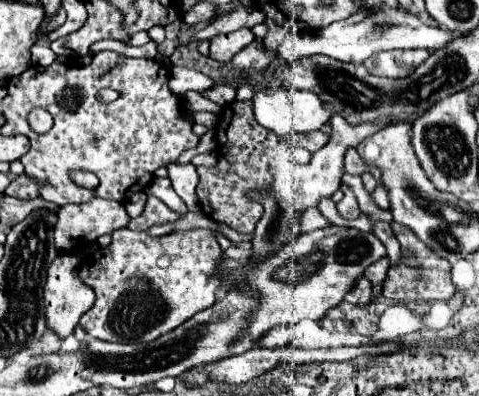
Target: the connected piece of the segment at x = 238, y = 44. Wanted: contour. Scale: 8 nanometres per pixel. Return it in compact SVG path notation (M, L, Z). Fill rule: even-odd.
M241 28L231 34L219 34L209 40L211 56L217 62L229 62L239 50L243 50L249 42L255 40L255 34L249 28Z

